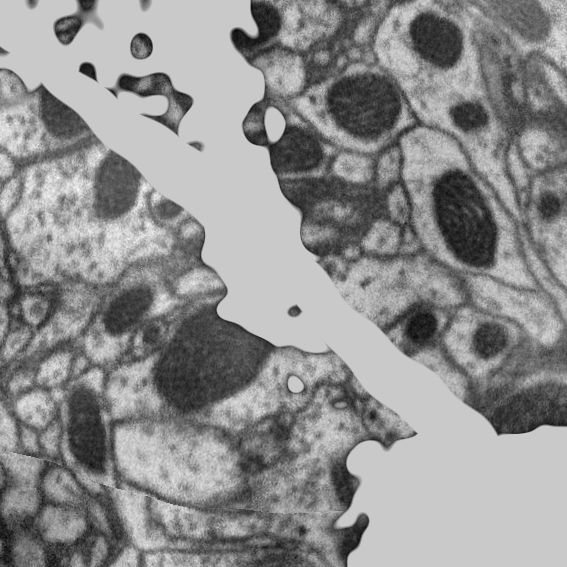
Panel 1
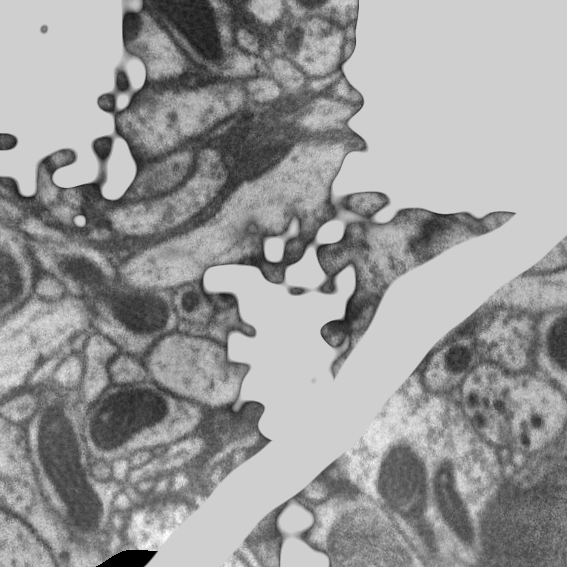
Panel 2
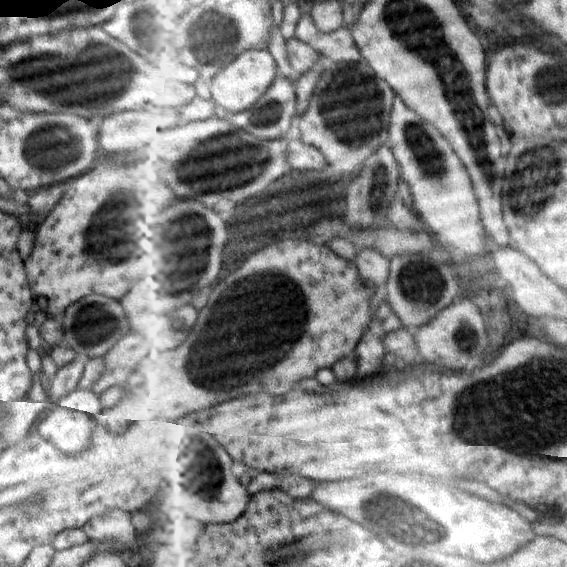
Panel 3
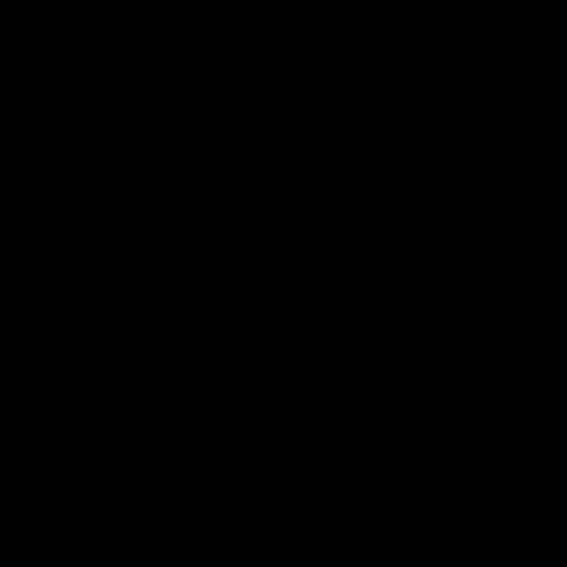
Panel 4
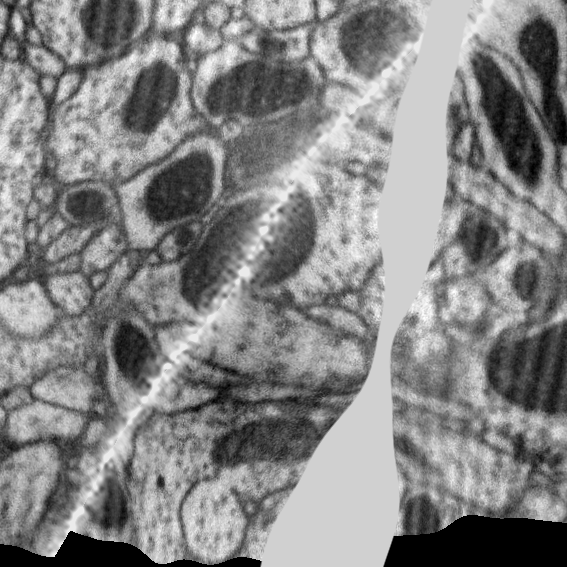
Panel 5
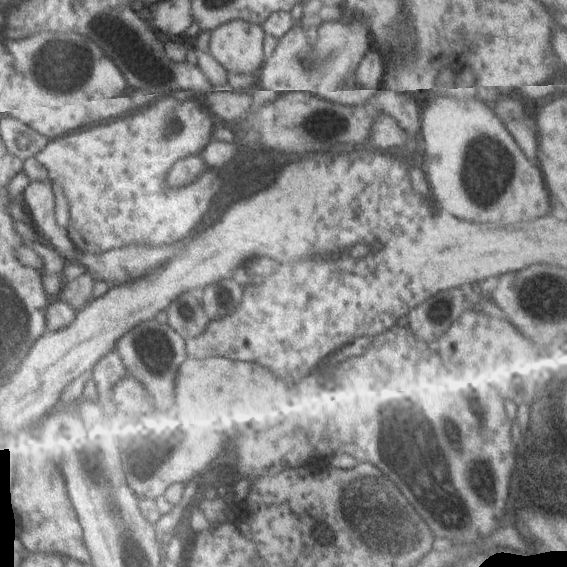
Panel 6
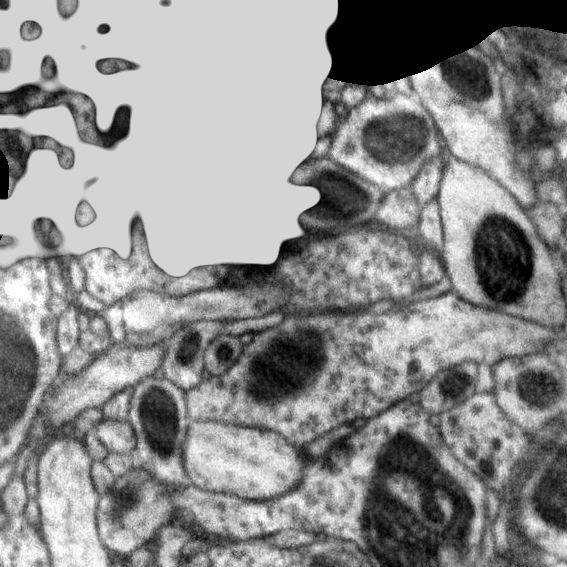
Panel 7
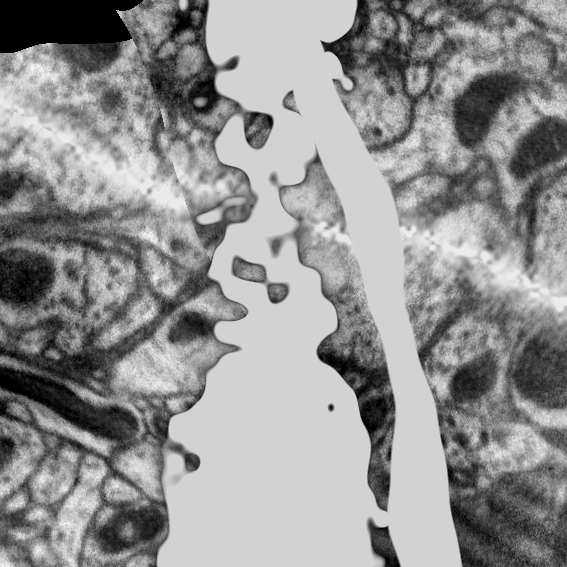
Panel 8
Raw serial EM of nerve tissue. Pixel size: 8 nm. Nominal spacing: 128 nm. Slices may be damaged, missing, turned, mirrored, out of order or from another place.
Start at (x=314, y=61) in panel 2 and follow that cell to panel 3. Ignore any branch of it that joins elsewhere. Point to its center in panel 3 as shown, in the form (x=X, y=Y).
(x=238, y=87)

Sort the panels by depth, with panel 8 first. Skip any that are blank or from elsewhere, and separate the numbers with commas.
8, 2, 6, 7, 1, 5, 3

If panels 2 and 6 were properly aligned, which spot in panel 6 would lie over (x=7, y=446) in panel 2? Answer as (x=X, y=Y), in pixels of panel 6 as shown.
(x=47, y=486)

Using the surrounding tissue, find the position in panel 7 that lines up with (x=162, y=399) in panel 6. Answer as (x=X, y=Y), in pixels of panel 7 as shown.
(x=158, y=453)

